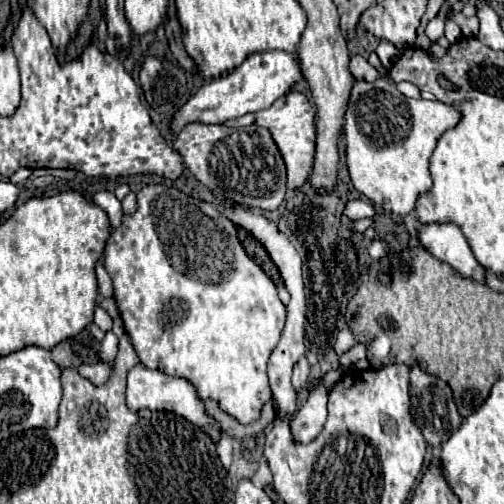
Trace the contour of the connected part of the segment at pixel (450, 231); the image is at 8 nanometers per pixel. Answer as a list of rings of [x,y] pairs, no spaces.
[[[426,224],[420,230],[420,244],[438,260],[454,268],[462,278],[486,284],[486,270],[474,258],[462,230],[454,224]]]

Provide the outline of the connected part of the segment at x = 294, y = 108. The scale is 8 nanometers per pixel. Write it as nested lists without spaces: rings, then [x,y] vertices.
[[[288,92],[278,98],[270,108],[256,112],[256,126],[266,126],[284,158],[288,170],[288,188],[300,188],[312,170],[314,150],[316,150],[316,126],[314,126],[314,108],[308,98],[300,92]]]

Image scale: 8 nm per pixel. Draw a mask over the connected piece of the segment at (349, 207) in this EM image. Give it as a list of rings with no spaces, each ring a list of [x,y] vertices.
[[[352,200],[346,204],[346,210],[344,214],[350,218],[350,220],[360,220],[360,218],[372,218],[376,216],[376,208],[374,204],[370,202],[362,202],[362,200]]]

